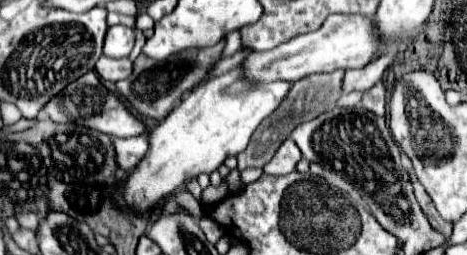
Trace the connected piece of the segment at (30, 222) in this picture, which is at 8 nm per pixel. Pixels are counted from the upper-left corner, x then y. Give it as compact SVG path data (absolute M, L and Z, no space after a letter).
M27 211L27 213L19 213L17 215L17 221L21 227L27 227L27 229L37 229L37 223L39 223L39 217L35 211Z

